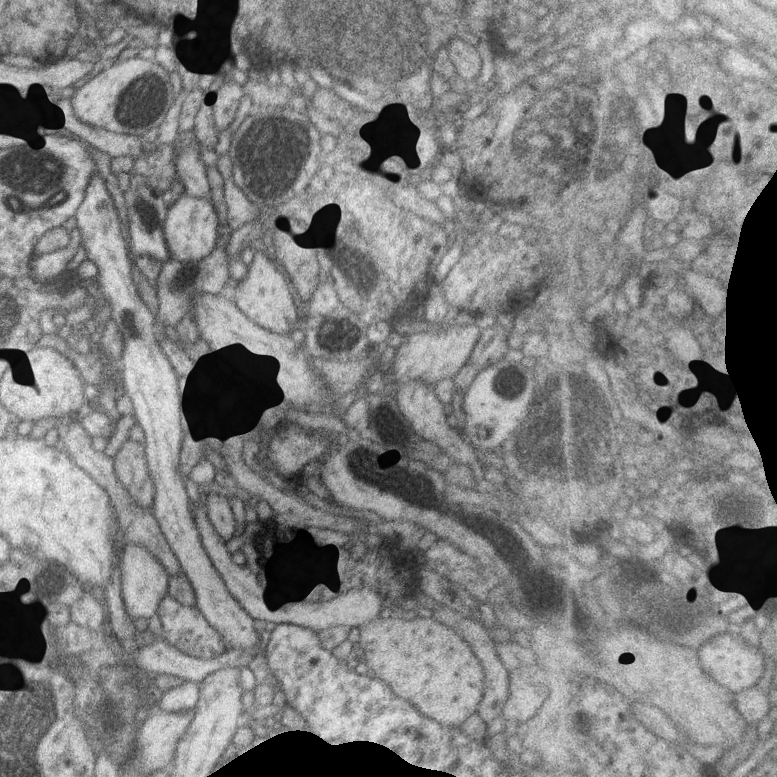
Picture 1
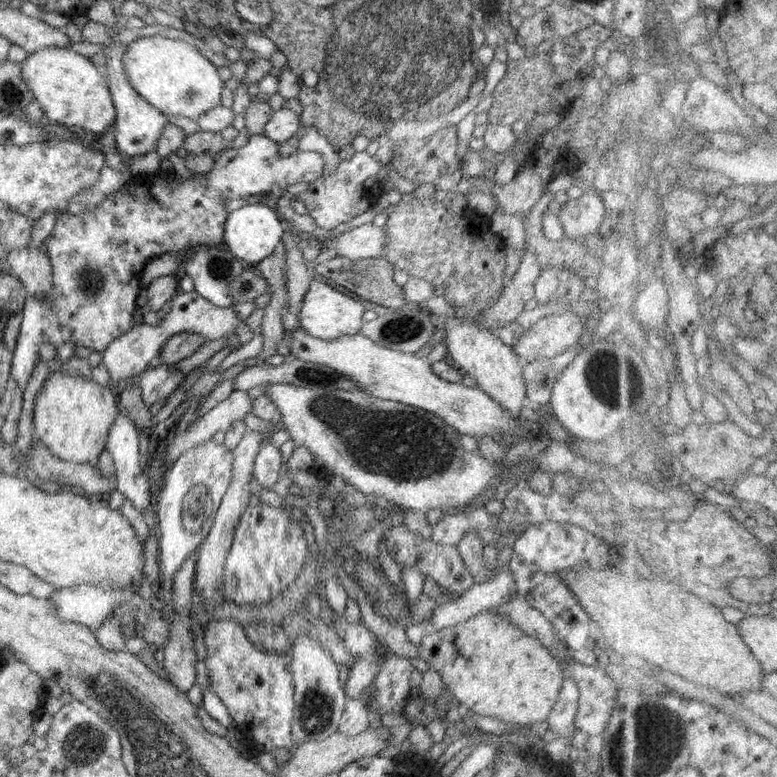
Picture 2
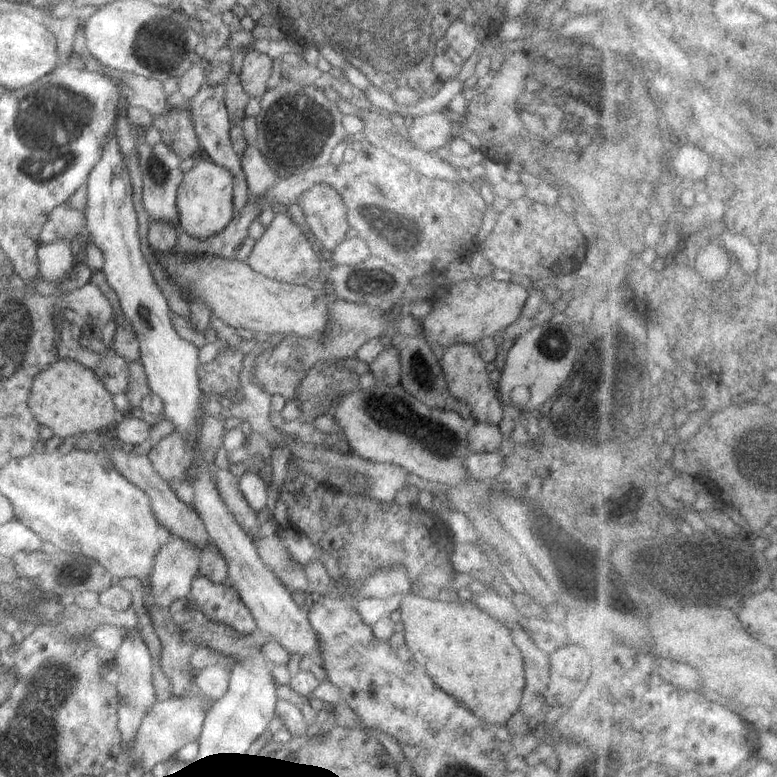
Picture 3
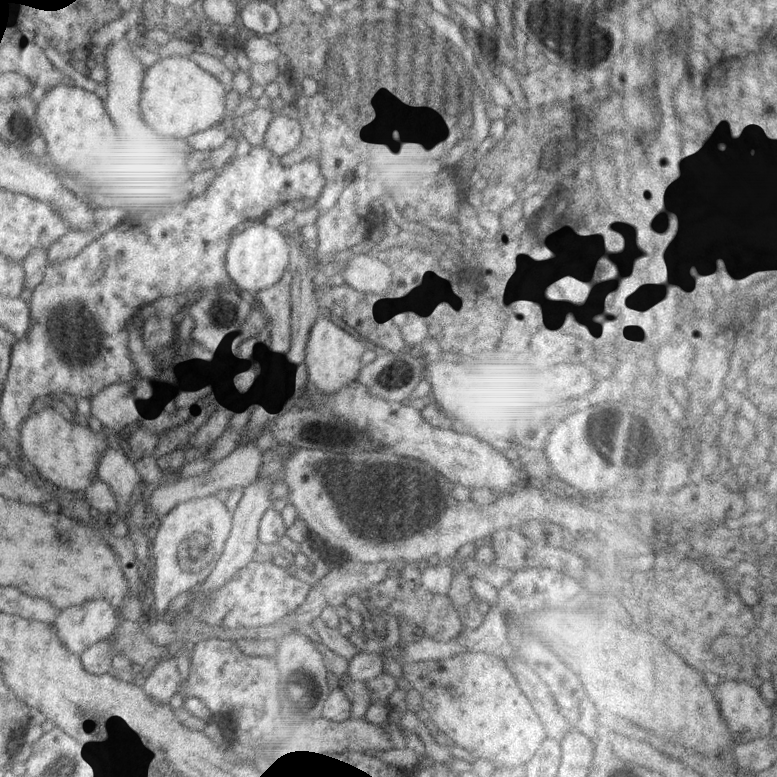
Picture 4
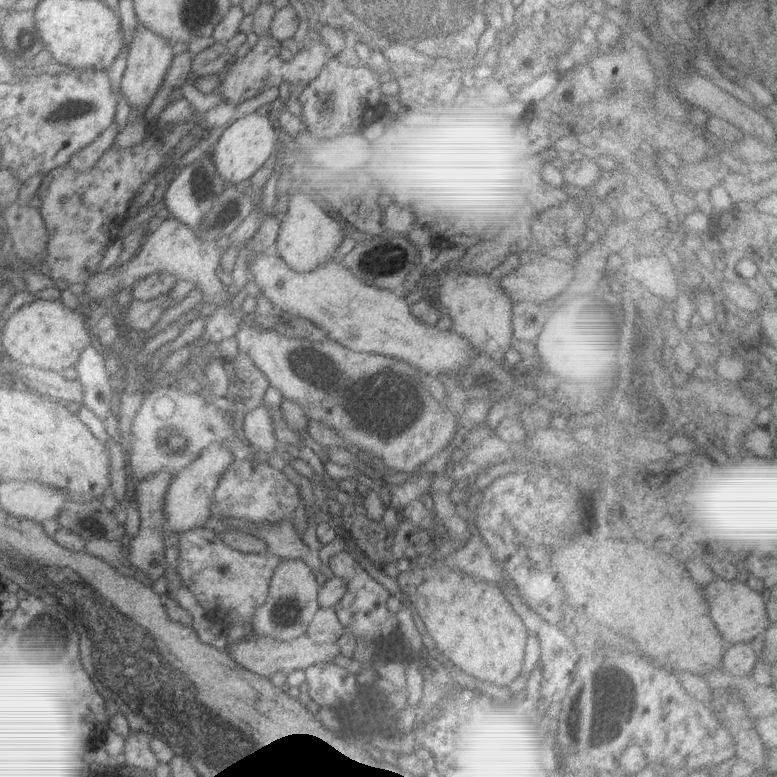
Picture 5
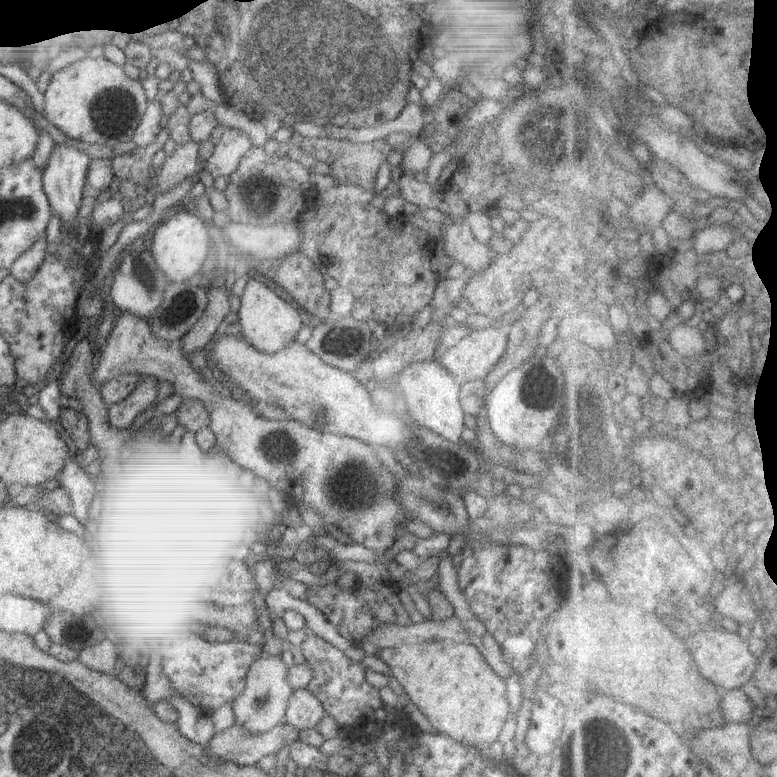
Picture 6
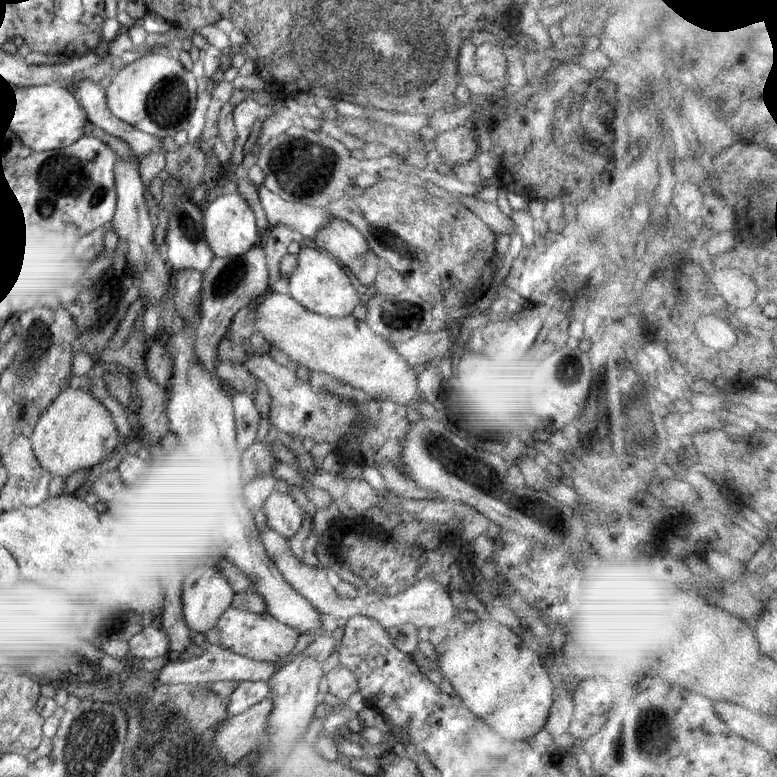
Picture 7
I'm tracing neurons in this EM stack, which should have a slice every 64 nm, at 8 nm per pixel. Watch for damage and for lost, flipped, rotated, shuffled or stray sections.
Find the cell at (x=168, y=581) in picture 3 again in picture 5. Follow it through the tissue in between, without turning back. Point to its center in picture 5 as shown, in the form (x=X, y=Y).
(x=188, y=507)

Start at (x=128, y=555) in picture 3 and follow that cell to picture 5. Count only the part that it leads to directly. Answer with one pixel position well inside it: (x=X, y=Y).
(x=24, y=436)

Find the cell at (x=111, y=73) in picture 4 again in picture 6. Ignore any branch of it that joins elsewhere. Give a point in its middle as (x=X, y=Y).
(x=63, y=181)

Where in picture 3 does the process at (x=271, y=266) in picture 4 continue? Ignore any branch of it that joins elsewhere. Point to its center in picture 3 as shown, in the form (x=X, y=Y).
(x=206, y=200)

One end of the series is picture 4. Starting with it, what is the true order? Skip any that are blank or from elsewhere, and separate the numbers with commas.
4, 2, 5, 6, 7, 1, 3

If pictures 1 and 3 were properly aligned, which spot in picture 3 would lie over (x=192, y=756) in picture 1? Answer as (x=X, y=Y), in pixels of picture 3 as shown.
(x=226, y=734)

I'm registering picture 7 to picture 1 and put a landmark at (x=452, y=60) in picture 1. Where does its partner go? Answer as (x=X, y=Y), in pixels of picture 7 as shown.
(x=471, y=63)

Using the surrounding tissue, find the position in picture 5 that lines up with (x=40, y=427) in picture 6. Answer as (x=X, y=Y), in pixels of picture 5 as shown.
(x=66, y=318)

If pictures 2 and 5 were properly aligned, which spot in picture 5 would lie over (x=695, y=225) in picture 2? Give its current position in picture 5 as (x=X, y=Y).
(x=701, y=199)

